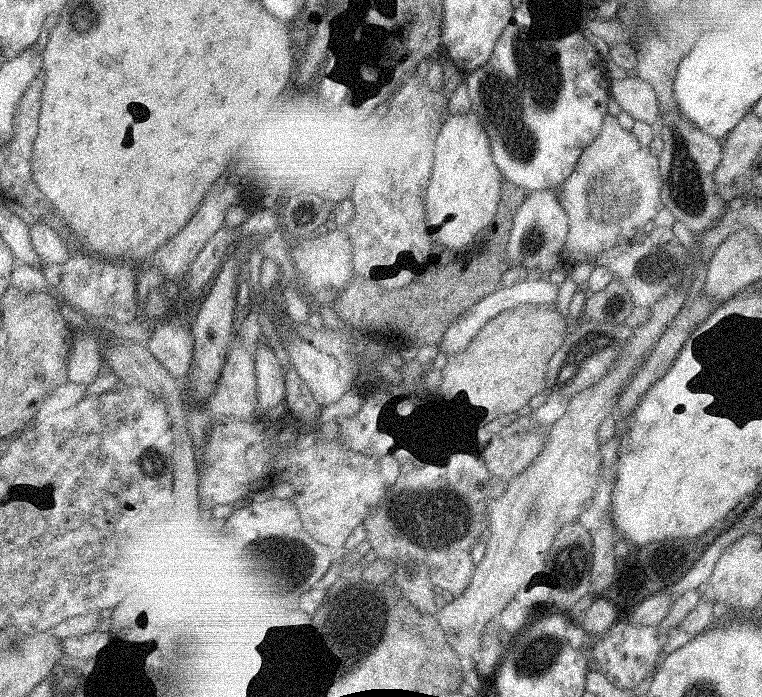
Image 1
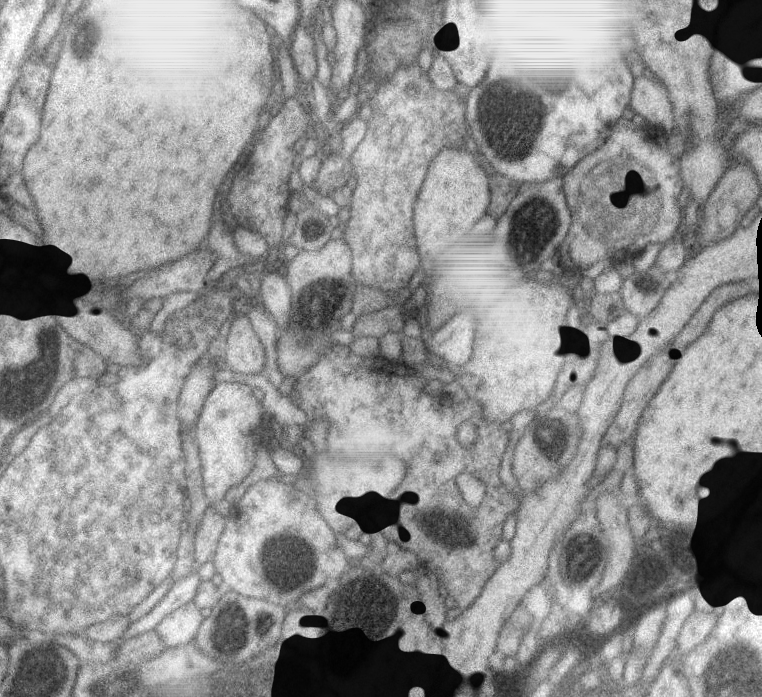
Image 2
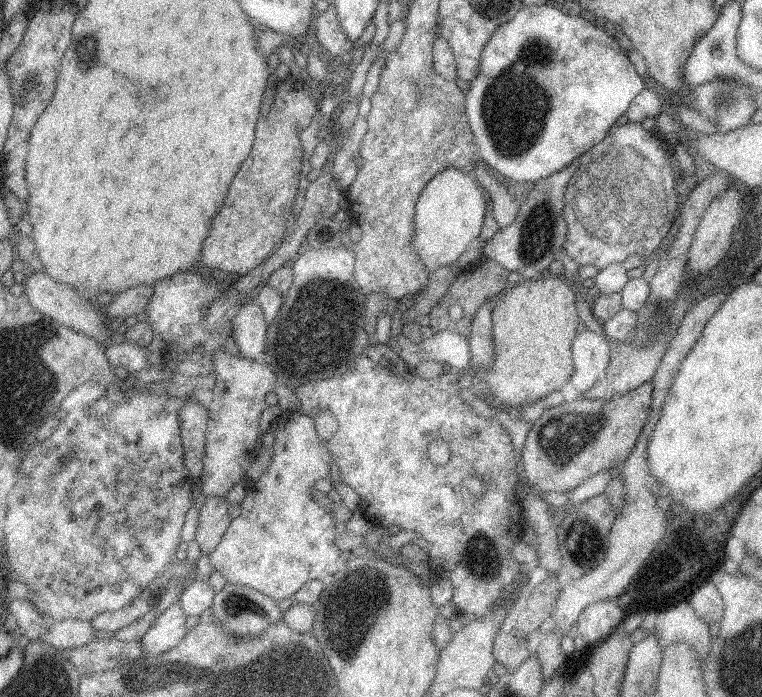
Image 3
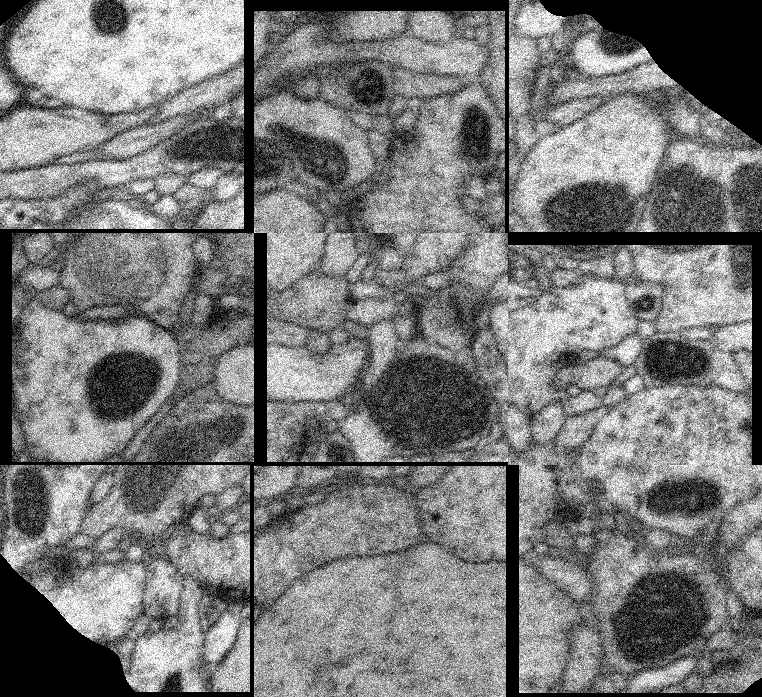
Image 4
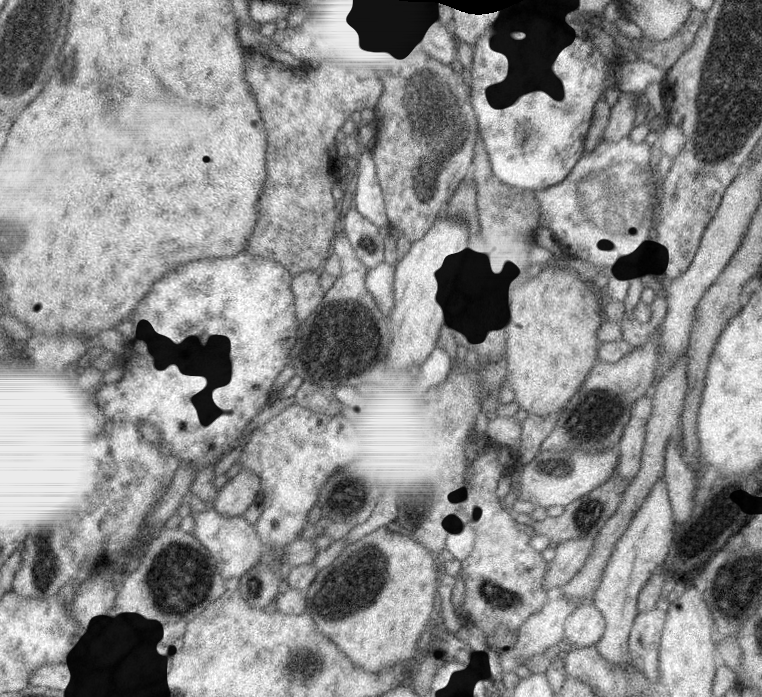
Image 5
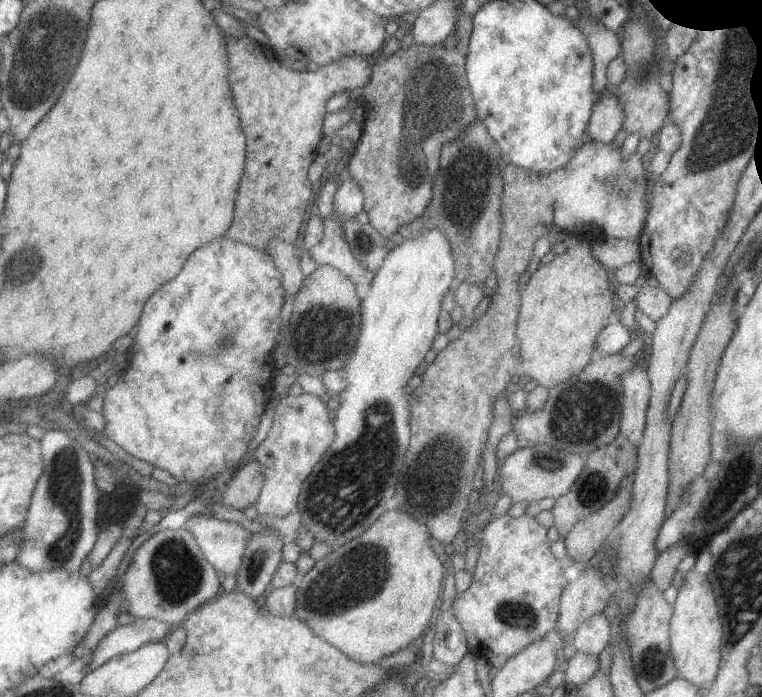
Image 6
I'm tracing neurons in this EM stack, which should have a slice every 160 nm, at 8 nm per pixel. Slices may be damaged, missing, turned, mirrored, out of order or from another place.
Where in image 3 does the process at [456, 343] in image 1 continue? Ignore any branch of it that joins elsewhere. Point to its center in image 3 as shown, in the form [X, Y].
[452, 350]

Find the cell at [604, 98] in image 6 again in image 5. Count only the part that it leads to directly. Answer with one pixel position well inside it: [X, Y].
[623, 114]

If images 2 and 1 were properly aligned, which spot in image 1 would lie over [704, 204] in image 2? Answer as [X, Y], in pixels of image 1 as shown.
[694, 196]

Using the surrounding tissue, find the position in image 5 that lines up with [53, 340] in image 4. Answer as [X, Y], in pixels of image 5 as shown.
[598, 94]

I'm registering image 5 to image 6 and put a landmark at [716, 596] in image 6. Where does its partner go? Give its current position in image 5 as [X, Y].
[713, 601]

